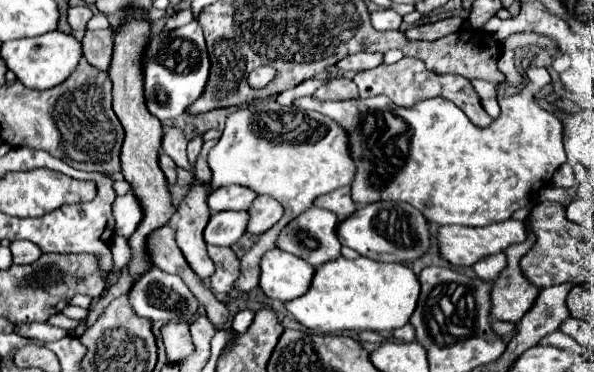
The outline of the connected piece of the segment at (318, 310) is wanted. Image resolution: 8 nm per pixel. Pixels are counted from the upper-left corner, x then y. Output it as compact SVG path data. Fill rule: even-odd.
M336 258L316 270L312 288L302 298L286 302L288 312L314 332L336 330L396 330L404 326L418 302L420 282L406 264L386 264L370 258Z

